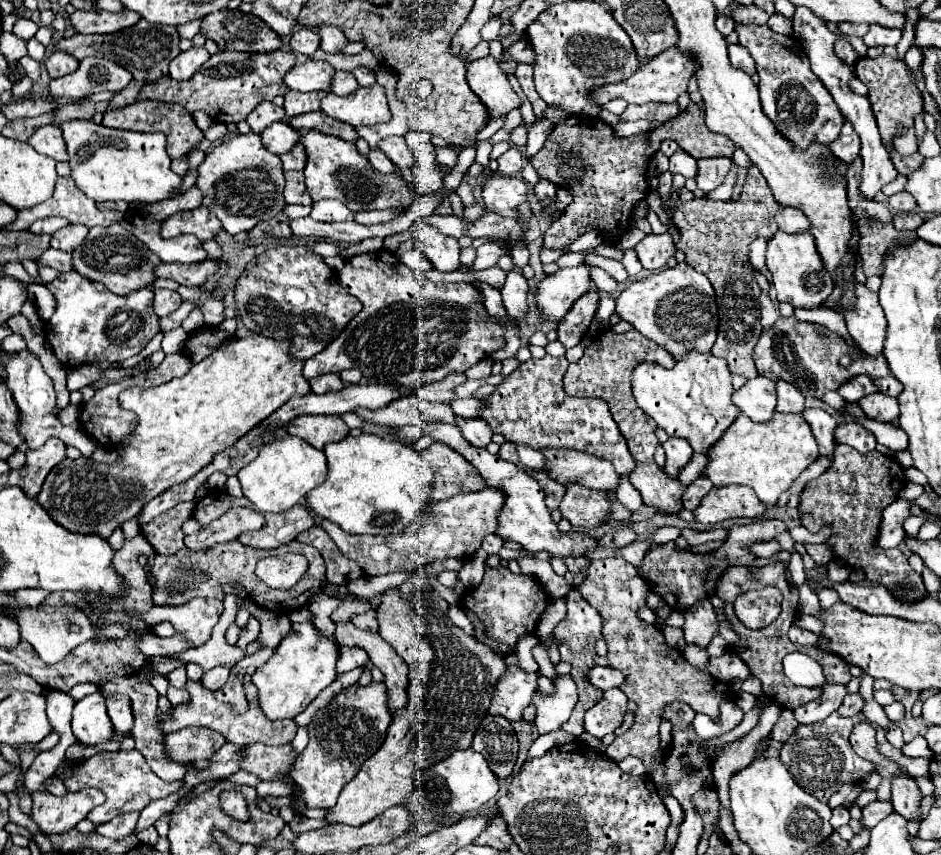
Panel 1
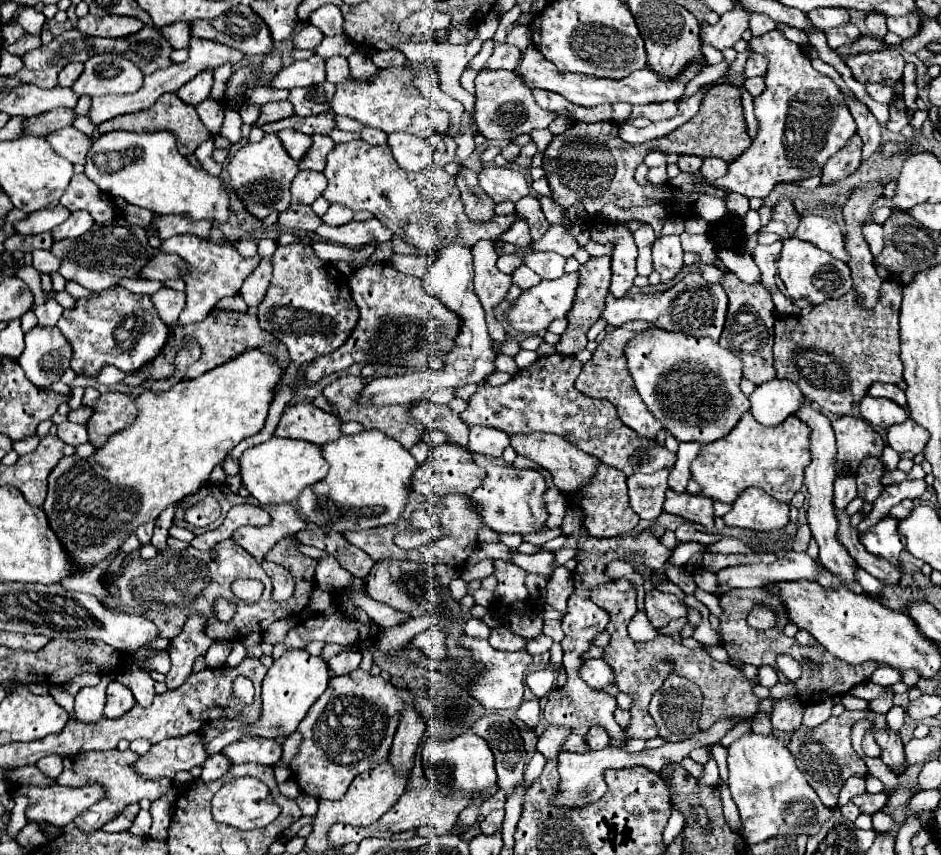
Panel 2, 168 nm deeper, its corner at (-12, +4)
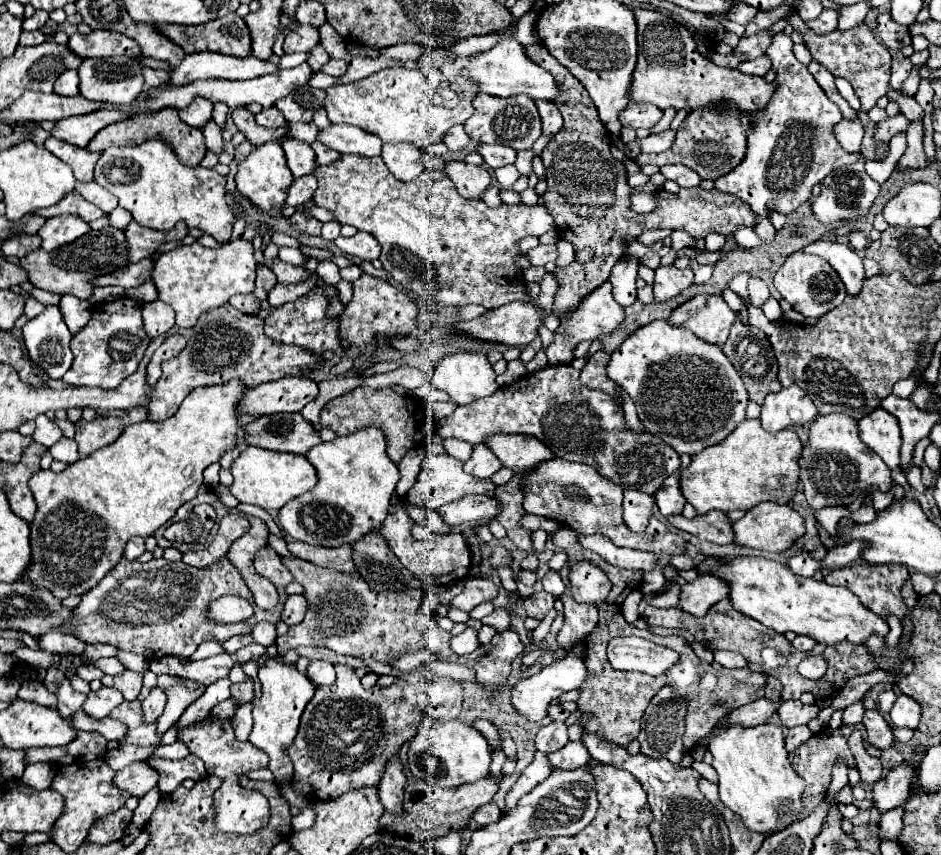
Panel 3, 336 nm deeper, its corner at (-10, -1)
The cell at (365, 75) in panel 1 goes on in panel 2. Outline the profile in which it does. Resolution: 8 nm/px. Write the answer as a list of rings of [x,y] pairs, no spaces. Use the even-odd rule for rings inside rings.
[[[357,51],[347,57],[347,63],[349,63],[349,73],[355,79],[367,79],[369,75],[373,75],[373,71],[377,71],[377,67],[371,63],[371,59]]]

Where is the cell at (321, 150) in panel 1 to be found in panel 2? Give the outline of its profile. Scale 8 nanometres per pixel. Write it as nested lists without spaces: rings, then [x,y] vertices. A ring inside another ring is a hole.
[[[361,139],[335,145],[327,157],[323,175],[329,181],[323,191],[323,197],[329,203],[345,205],[351,211],[371,211],[397,237],[411,243],[417,249],[417,255],[427,257],[429,265],[435,263],[439,249],[449,243],[473,247],[479,239],[497,241],[517,219],[523,219],[523,215],[511,213],[493,215],[489,221],[471,221],[465,215],[455,177],[437,167],[437,163],[431,163],[419,173],[407,173],[395,163],[387,145],[373,147]]]

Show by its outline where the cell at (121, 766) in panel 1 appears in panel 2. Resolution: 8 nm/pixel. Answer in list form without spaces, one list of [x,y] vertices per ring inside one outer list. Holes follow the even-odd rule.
[[[111,749],[111,751],[89,751],[89,753],[79,753],[73,757],[65,757],[63,759],[63,773],[59,775],[59,785],[67,785],[67,787],[85,787],[85,785],[93,785],[93,783],[99,783],[105,787],[105,797],[101,803],[93,803],[87,811],[83,811],[83,815],[79,815],[79,819],[75,819],[75,827],[81,829],[81,831],[95,831],[95,829],[101,829],[107,821],[115,819],[123,809],[125,805],[129,803],[137,803],[141,799],[149,799],[149,801],[155,801],[159,799],[171,785],[173,781],[171,779],[143,779],[139,777],[135,771],[133,771],[133,763],[137,761],[137,753],[133,751],[117,751],[117,749]]]

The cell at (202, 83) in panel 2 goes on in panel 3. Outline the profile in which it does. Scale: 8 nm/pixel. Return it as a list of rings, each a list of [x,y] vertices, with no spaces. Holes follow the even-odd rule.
[[[197,96],[197,98],[193,98],[193,102],[187,108],[179,110],[179,118],[185,124],[201,128],[211,118],[211,110],[213,110],[213,102],[209,102],[203,96]]]

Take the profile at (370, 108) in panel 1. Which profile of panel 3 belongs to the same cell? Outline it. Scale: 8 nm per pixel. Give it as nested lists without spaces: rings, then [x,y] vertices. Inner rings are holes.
[[[387,68],[359,82],[333,86],[325,90],[325,110],[333,124],[353,124],[365,132],[377,134],[383,142],[411,142],[427,148],[441,142],[443,136],[473,114],[473,92],[465,92],[455,108],[433,106],[429,82],[417,68]]]

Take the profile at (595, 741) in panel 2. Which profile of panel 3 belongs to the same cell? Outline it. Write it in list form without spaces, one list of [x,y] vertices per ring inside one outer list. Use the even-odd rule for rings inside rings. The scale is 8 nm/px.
[[[581,740],[567,742],[561,750],[549,754],[549,762],[553,764],[553,768],[565,768],[565,770],[573,770],[573,768],[585,764],[589,758],[591,756],[589,756],[585,744],[581,744]]]

